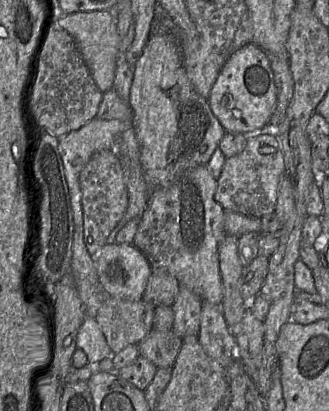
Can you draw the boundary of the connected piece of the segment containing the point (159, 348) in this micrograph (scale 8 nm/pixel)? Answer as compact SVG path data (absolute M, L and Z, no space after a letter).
M152 329L138 344L139 356L149 360L157 368L173 367L182 344L183 339L172 330Z

